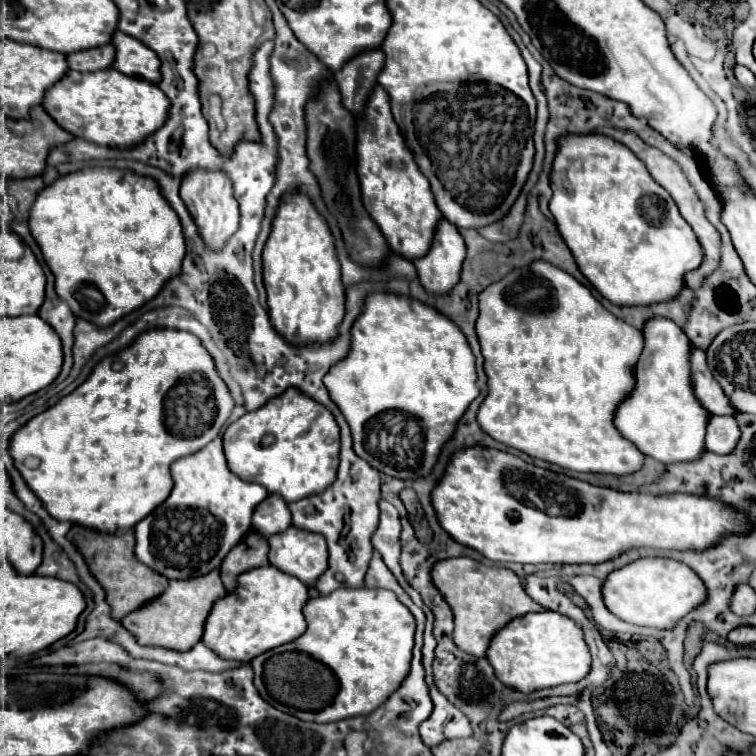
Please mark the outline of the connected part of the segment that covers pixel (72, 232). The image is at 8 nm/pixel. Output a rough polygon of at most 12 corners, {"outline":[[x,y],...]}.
{"outline":[[60,176],[30,232],[56,294],[100,328],[180,274],[152,178]]}

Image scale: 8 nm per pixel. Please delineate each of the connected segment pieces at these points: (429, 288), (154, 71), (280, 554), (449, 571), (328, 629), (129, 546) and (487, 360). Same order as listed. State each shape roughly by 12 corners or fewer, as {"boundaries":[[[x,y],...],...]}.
{"boundaries":[[[442,220],[432,250],[414,264],[424,290],[450,294],[466,246]],[[116,30],[116,70],[160,82],[160,58]],[[288,528],[268,560],[314,586],[328,568],[320,534]],[[450,558],[432,580],[454,644],[486,658],[510,620],[546,610],[512,570]],[[340,588],[304,606],[290,642],[340,690],[304,722],[368,716],[410,670],[412,612],[390,590]],[[72,526],[68,538],[104,588],[112,618],[158,598],[168,580],[134,556],[132,530]],[[546,262],[480,294],[490,438],[628,476],[640,330]]]}

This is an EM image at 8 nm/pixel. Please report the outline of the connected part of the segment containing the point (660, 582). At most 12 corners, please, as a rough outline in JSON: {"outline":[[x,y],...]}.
{"outline":[[642,558],[606,578],[620,620],[674,628],[708,598],[700,576]]}

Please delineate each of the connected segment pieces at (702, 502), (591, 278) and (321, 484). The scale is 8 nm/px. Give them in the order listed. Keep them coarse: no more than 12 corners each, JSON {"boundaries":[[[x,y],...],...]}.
{"boundaries":[[[482,448],[432,504],[494,562],[600,564],[748,536],[716,498],[638,494]],[[562,138],[550,212],[612,304],[672,302],[698,236],[624,144]],[[286,390],[224,432],[232,474],[288,504],[324,492],[340,430]]]}

